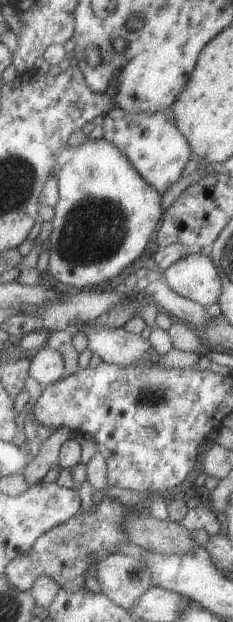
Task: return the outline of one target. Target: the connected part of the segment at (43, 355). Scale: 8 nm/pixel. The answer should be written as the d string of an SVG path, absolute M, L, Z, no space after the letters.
M50 346L42 348L32 359L30 376L43 388L59 382L66 372L61 351Z

